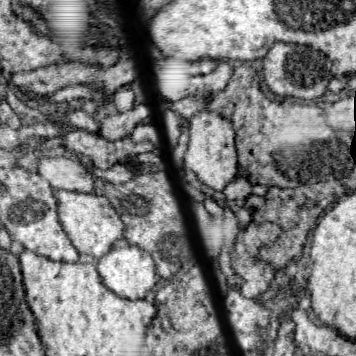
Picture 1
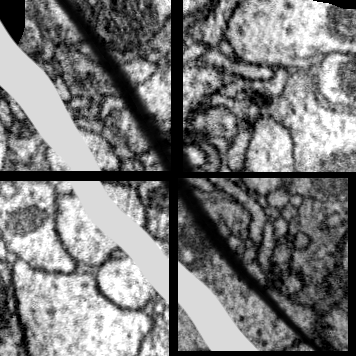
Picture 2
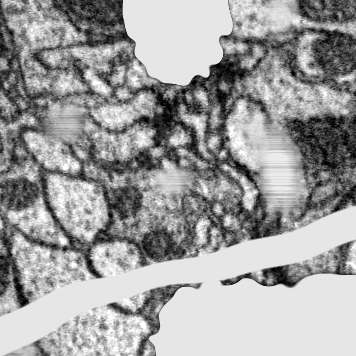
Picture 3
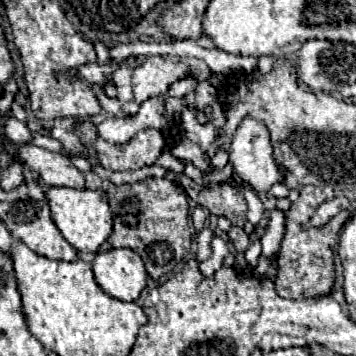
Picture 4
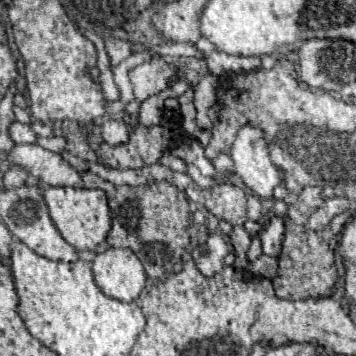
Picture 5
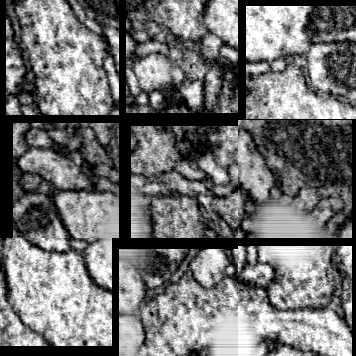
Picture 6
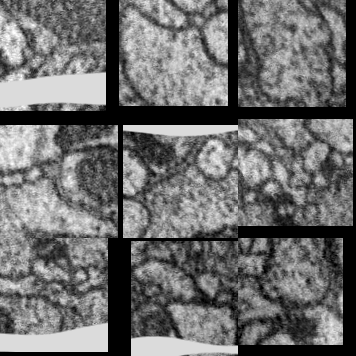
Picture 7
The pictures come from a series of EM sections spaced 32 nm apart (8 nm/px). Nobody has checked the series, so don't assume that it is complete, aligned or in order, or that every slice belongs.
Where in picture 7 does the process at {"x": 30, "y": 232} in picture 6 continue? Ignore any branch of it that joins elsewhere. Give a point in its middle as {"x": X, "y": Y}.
{"x": 154, "y": 327}

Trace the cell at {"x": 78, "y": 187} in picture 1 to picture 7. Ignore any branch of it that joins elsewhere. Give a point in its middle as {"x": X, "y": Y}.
{"x": 156, "y": 272}

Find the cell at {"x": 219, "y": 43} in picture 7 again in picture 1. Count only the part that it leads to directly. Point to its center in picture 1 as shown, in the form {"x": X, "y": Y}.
{"x": 129, "y": 271}

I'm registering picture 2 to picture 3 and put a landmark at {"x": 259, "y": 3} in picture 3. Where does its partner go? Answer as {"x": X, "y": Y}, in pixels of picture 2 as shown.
{"x": 286, "y": 28}

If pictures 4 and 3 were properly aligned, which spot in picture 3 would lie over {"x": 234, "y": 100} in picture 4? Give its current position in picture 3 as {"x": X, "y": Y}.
{"x": 228, "y": 85}

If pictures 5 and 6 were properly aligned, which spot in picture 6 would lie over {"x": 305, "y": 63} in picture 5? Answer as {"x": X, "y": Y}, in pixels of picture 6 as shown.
{"x": 313, "y": 68}

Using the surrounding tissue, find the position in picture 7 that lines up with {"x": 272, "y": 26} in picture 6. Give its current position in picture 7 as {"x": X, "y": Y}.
{"x": 24, "y": 136}

